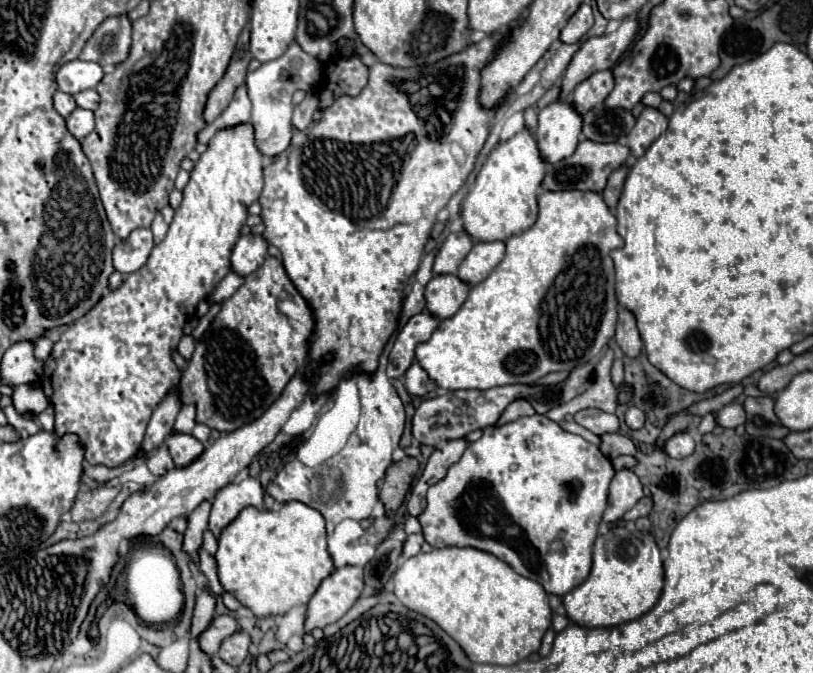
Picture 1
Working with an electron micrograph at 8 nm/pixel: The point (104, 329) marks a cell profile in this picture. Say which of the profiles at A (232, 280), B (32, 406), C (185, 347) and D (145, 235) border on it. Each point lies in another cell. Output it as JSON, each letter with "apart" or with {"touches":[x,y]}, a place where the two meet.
{"A":{"touches":[216,285]},"B":{"touches":[45,394]},"C":{"touches":[179,341]},"D":{"touches":[145,264]}}

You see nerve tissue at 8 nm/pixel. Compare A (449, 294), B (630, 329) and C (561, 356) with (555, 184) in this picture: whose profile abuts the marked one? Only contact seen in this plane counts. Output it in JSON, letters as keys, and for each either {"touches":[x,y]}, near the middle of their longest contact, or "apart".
{"A":"apart","B":"apart","C":{"touches":[570,189]}}

